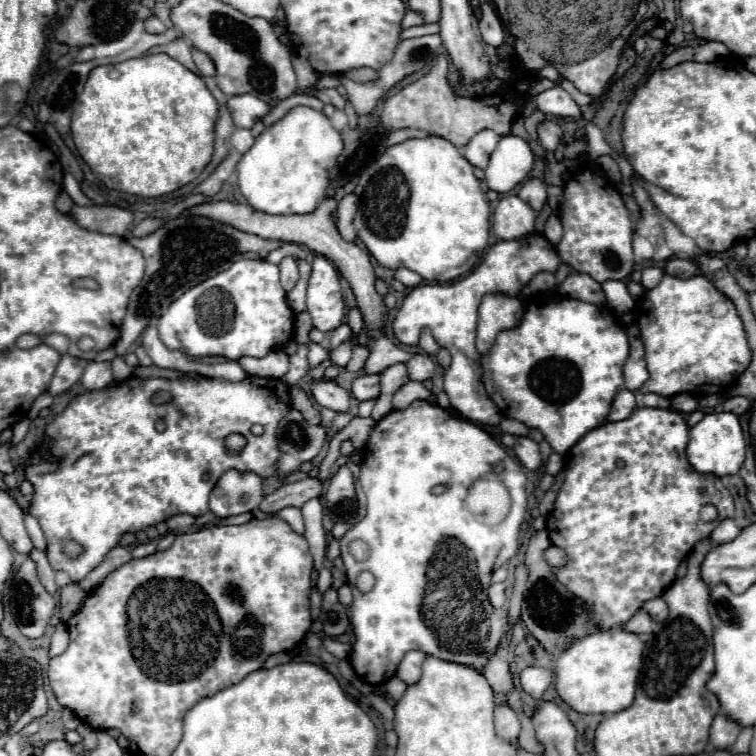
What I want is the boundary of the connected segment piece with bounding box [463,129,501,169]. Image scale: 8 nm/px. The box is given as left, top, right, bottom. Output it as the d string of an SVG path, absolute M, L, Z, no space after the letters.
M489 129L479 131L479 133L463 147L463 157L465 157L471 165L475 165L475 167L479 167L479 169L485 169L485 167L487 167L487 159L491 157L491 151L497 147L499 139L501 139L501 137L499 137L497 133L493 133L493 131L489 131Z

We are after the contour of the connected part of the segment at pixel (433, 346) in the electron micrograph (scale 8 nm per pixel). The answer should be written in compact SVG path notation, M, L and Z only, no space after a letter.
M429 331L421 335L421 341L419 341L419 347L421 347L421 349L423 349L425 353L429 353L429 355L435 355L435 353L437 353L437 349L439 349L439 345L435 343L435 339L431 337L431 333L429 333Z

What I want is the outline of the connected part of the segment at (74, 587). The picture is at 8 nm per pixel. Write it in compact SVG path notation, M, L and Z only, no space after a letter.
M69 583L65 587L59 589L59 603L61 603L61 619L67 621L69 617L73 617L81 605L85 603L87 591L81 589L79 583Z

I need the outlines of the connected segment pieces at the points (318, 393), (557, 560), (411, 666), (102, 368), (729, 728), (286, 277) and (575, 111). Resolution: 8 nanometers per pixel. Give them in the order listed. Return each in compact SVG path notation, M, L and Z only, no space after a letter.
M313 381L311 391L321 407L327 407L337 413L349 411L349 393L341 389L335 381Z
M551 545L547 549L547 563L551 563L551 567L563 567L563 565L567 565L565 551L559 549L559 547L555 547L555 545Z
M409 651L409 653L403 657L403 661L401 661L399 669L397 669L397 677L399 677L403 683L407 683L407 685L417 683L419 677L421 677L423 659L425 659L425 653L421 653L421 651Z
M89 361L85 371L83 371L83 377L81 377L81 383L87 391L107 387L111 381L113 381L113 375L111 375L111 363L109 361L101 361L101 363Z
M717 713L717 717L711 723L711 731L709 731L709 745L711 749L729 749L737 735L739 735L741 727L733 721L729 721L723 713Z
M285 257L279 263L279 273L281 273L281 285L285 291L291 291L299 279L299 271L297 271L297 263L293 257Z
M555 85L553 89L547 89L543 93L539 93L535 97L535 101L537 101L537 109L543 111L545 115L555 115L555 117L569 117L569 115L573 115L577 119L581 117L579 105L559 85Z

